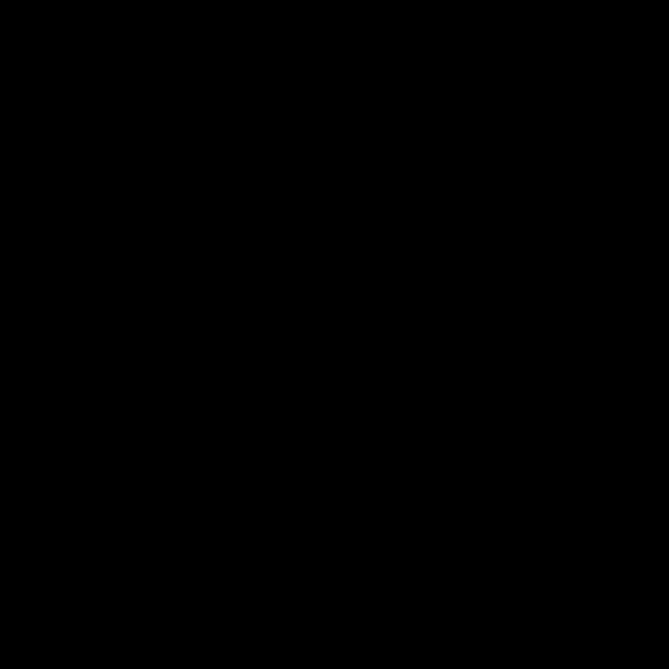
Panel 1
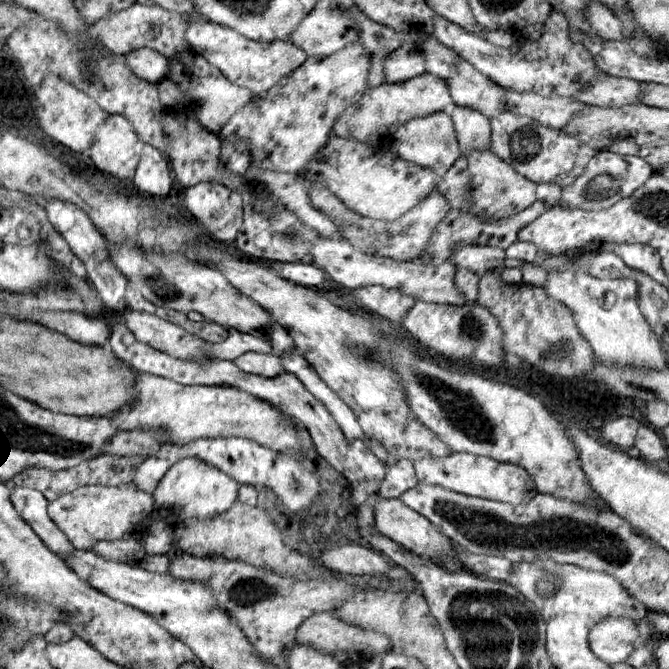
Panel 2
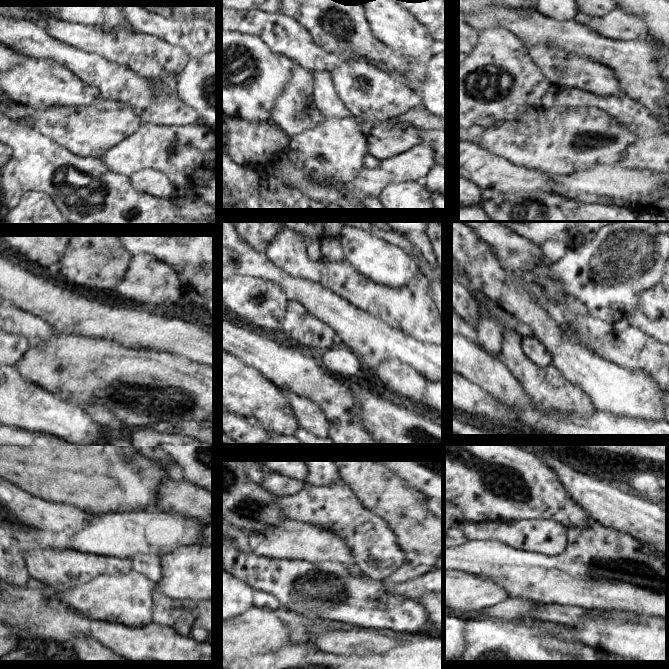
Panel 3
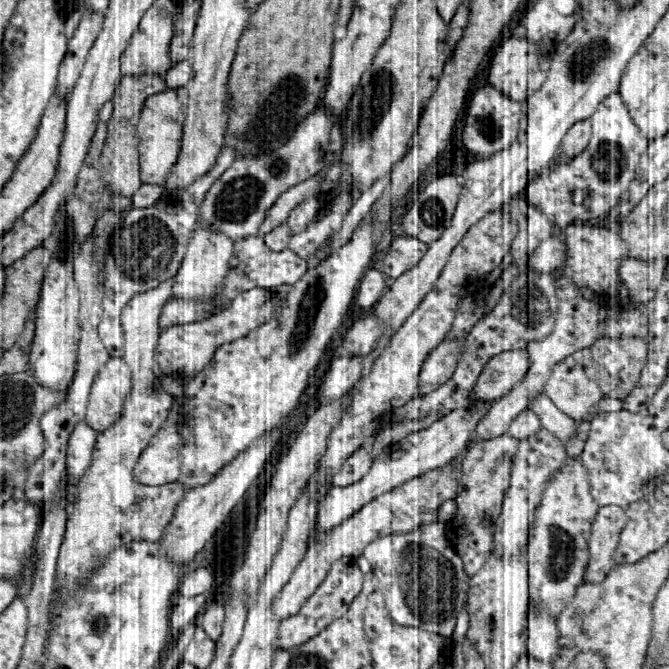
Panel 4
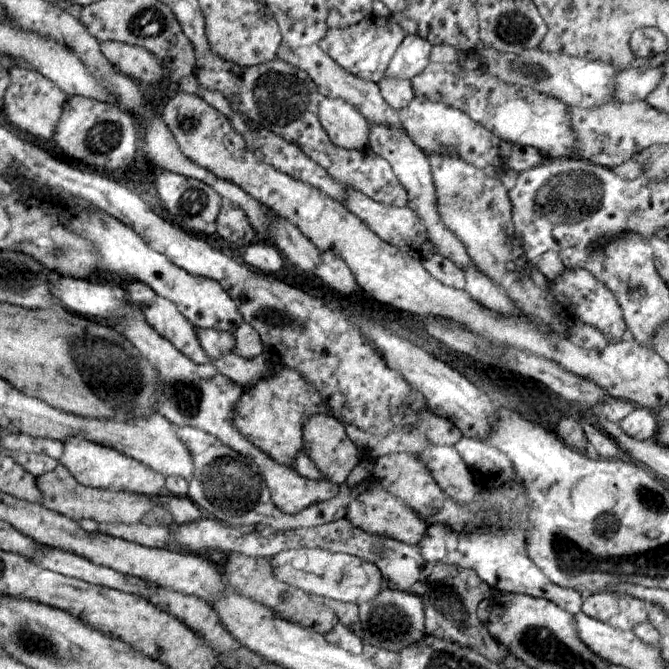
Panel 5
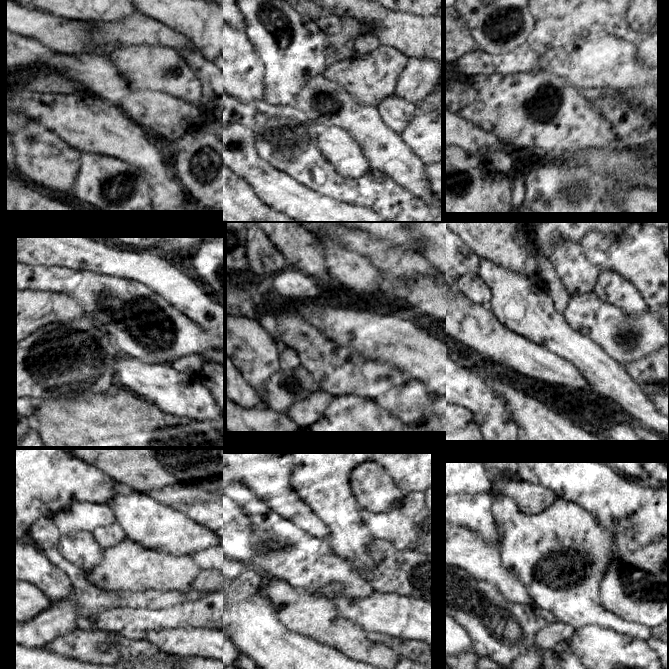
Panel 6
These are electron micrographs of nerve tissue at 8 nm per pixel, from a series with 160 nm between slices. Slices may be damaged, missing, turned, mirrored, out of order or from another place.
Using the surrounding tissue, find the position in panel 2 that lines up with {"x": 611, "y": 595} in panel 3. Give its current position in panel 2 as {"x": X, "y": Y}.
{"x": 565, "y": 556}

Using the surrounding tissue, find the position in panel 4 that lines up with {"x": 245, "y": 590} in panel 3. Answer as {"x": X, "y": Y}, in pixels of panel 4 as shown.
{"x": 159, "y": 179}

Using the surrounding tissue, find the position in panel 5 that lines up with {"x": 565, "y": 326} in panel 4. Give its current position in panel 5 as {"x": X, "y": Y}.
{"x": 302, "y": 63}

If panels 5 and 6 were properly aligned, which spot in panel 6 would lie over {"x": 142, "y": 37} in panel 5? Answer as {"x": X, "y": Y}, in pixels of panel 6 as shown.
{"x": 151, "y": 87}

